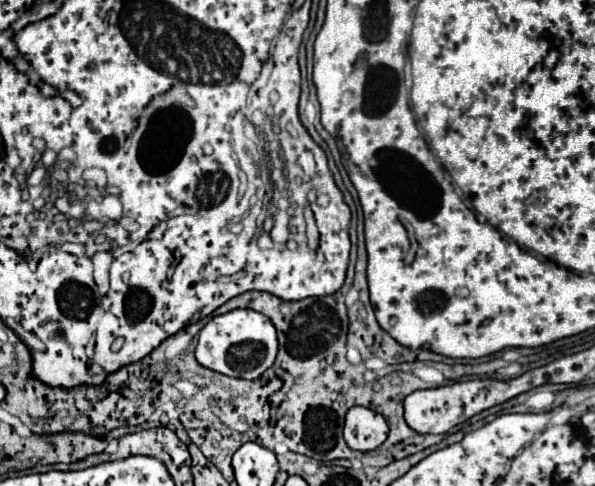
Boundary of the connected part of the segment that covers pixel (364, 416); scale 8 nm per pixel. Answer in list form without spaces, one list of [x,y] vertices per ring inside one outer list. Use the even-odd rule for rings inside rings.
[[[351,407],[345,419],[343,437],[355,451],[373,451],[387,439],[389,427],[383,415],[367,407]]]

